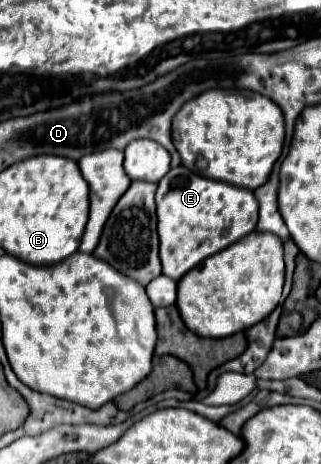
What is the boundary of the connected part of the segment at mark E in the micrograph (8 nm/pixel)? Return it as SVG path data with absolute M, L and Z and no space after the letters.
M186 166L168 170L158 182L155 202L158 206L159 257L164 274L176 282L204 258L250 234L258 222L258 202L252 190L198 176Z

